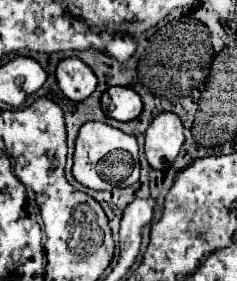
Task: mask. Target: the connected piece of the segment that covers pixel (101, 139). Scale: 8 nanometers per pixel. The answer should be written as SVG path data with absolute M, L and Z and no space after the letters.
M86 123L80 127L76 137L74 151L74 167L72 175L78 183L90 189L114 189L114 187L130 187L140 177L140 161L138 161L138 143L132 135L122 133L106 123Z

